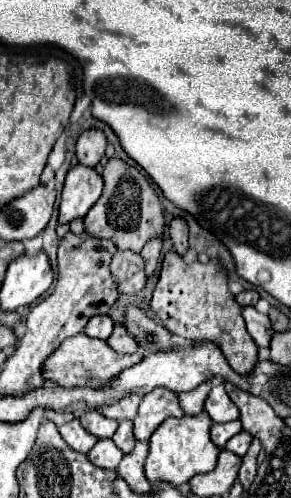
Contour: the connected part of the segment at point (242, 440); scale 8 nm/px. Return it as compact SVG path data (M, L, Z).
M238 432L232 440L228 440L228 444L224 448L234 452L234 454L238 454L238 456L244 456L248 446L250 446L250 442L252 442L252 436L248 432Z

